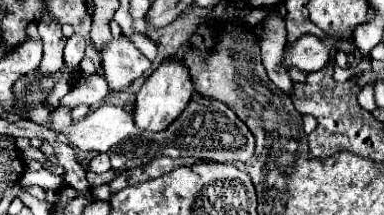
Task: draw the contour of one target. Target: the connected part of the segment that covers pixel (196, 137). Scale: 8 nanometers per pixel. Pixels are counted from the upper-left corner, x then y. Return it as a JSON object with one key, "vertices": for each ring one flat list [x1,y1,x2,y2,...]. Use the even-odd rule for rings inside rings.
{"vertices":[[194,95,194,99,188,103,188,107,182,111,182,115,170,123,164,131,150,133,138,129,134,123,132,111,126,111,124,107,114,105,114,109,108,109,108,121,106,127,74,127,70,121,70,111,58,107,50,115,52,129,56,133,64,133,72,145,76,145,80,151,90,153,106,153,114,169,120,169,126,165,126,161,142,159,142,157,176,157,176,159,210,159,210,161,236,161,246,163,254,155,256,139,252,131,238,119,238,115,222,101,206,99,202,95]]}

